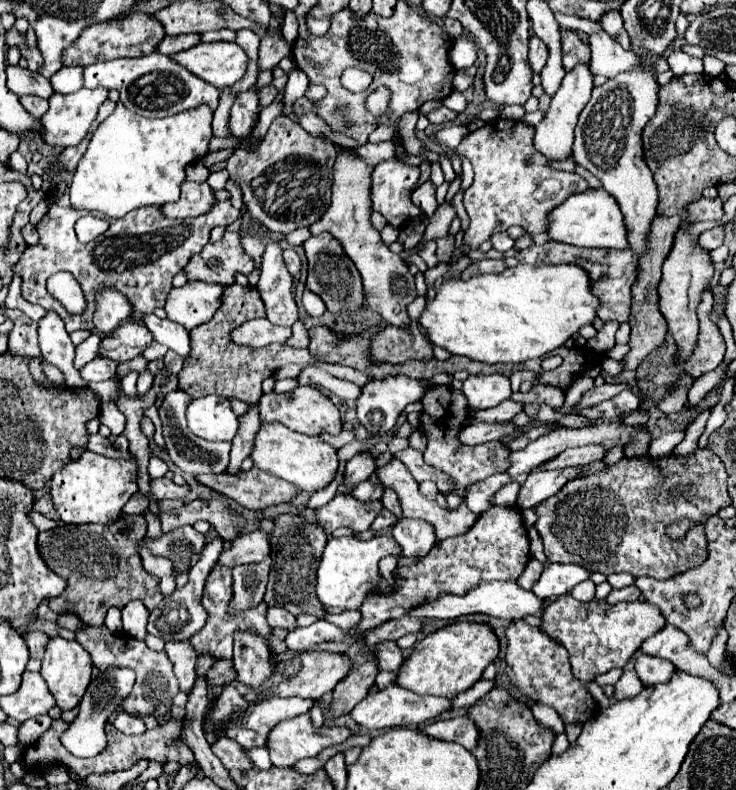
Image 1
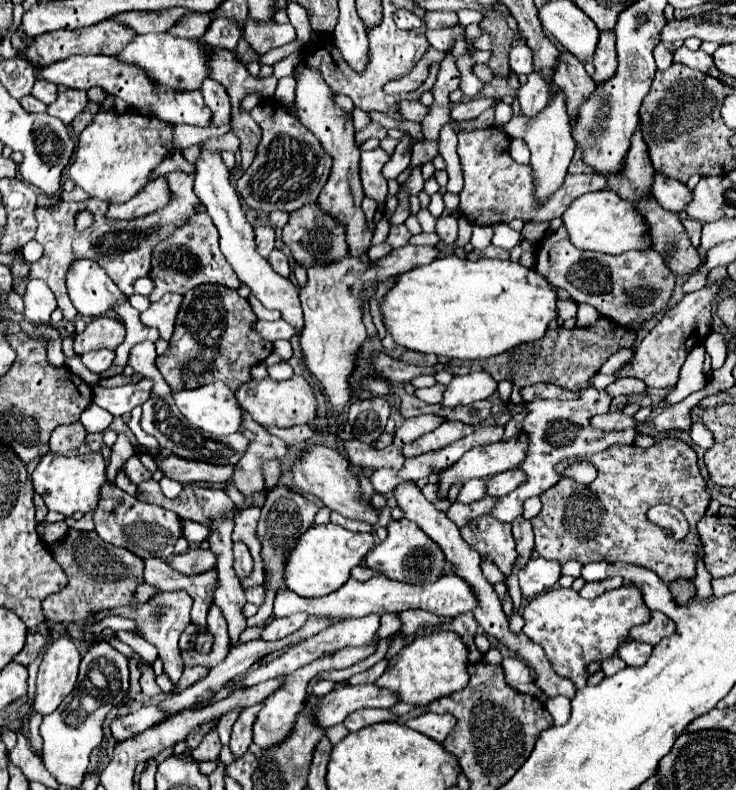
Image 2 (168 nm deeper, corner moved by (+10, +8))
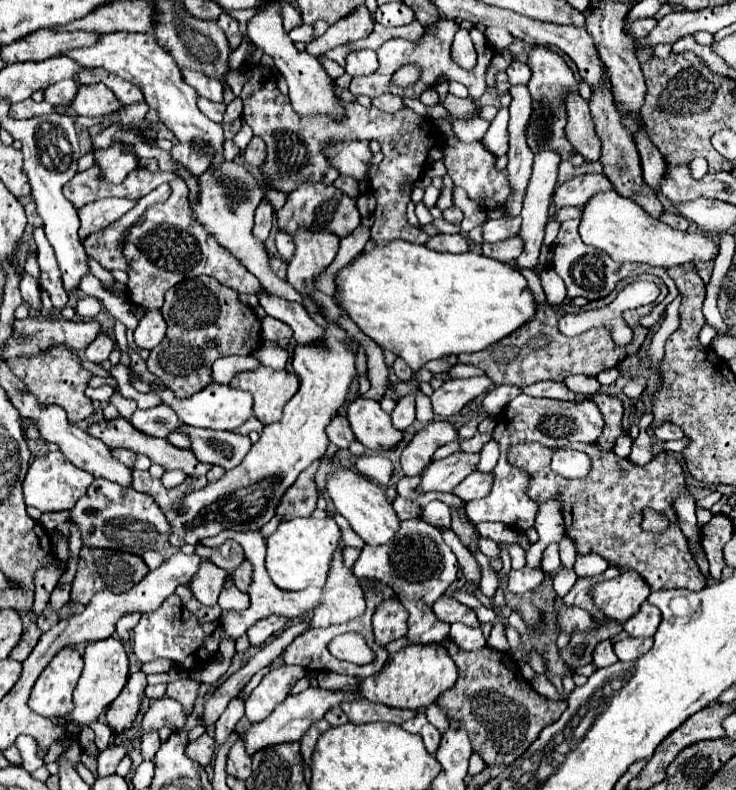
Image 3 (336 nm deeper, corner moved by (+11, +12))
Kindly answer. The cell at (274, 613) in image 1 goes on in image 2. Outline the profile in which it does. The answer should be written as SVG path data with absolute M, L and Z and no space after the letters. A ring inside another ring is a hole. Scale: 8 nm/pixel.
M264 586L246 588L246 590L244 590L244 594L246 594L246 600L248 600L248 602L252 602L252 604L256 604L256 606L260 606L260 604L264 602Z

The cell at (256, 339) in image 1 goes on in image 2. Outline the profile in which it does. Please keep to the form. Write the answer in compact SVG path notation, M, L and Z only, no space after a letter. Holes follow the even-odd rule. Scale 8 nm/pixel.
M284 320L278 322L256 322L256 332L268 340L268 342L276 342L276 340L290 340L296 332L290 328L290 324L286 324Z

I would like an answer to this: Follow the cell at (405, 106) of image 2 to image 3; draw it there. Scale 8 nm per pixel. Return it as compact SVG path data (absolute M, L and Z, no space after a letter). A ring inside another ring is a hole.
M383 94L383 96L379 96L379 98L373 98L371 102L373 102L375 108L379 108L379 110L383 110L383 112L391 112L391 114L393 114L393 112L399 112L401 108L405 108L403 98L393 96L393 94Z

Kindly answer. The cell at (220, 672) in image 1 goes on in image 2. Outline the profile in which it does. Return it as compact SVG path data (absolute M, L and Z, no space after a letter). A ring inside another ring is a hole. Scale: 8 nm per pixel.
M192 666L192 668L184 668L184 674L182 674L182 678L178 680L178 684L176 684L176 688L174 688L174 694L178 694L178 692L186 690L186 688L188 688L188 686L192 686L194 682L202 680L206 674L208 674L208 668L206 668L206 666Z

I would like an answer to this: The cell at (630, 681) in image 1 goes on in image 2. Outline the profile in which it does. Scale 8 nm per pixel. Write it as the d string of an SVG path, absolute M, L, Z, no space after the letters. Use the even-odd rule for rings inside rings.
M612 654L612 656L606 658L606 660L602 660L600 666L602 666L602 672L604 672L606 676L612 676L614 672L620 672L622 668L626 668L624 660L620 660L620 656L616 656L616 654Z

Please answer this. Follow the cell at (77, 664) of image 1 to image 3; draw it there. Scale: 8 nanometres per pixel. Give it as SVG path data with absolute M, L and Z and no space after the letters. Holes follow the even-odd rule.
M71 646L61 648L61 652L53 656L51 664L37 678L31 690L29 708L45 718L67 714L73 708L71 694L77 686L81 670L83 658L79 650Z

